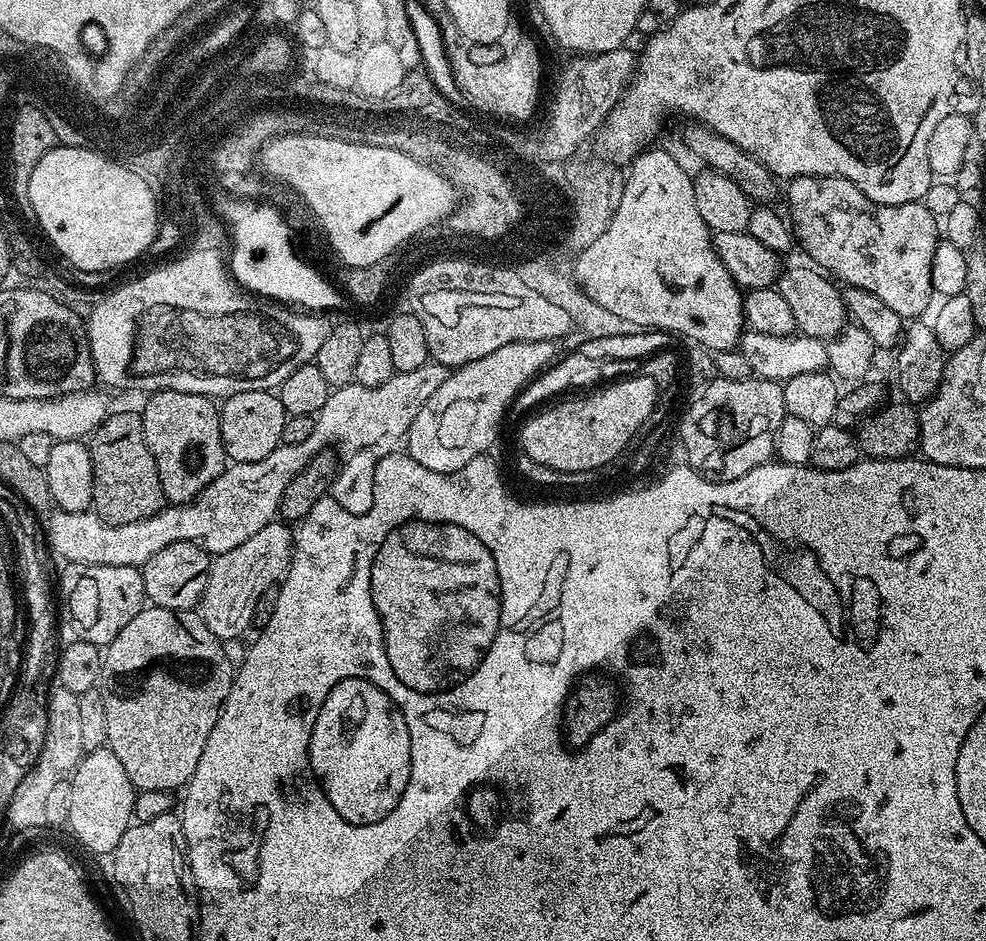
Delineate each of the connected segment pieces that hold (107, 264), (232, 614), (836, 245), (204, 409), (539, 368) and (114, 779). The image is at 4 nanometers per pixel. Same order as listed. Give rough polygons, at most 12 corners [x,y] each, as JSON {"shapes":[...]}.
{"shapes":[[[80,151],[29,182],[39,231],[75,268],[107,273],[148,244],[152,197]],[[262,526],[208,565],[198,614],[221,642],[288,571],[294,532]],[[794,176],[811,263],[894,314],[934,300],[938,220],[841,176]],[[154,392],[144,437],[165,501],[188,504],[226,467],[217,405]],[[510,342],[449,371],[406,437],[435,472],[483,456],[504,411],[557,359]],[[105,746],[73,773],[67,827],[107,857],[138,793]]]}

